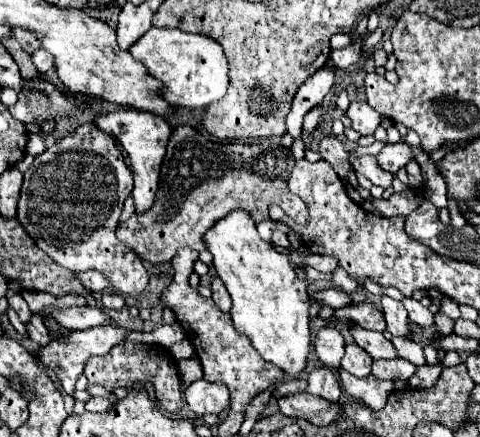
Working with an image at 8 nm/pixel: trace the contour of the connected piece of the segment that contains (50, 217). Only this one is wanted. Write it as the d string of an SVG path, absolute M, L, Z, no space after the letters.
M85 123L33 159L25 171L17 219L61 267L75 273L97 269L107 275L117 291L139 295L149 283L149 273L137 253L115 237L123 201L131 187L131 171L117 143L109 133Z

